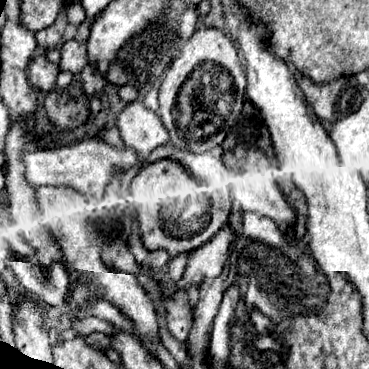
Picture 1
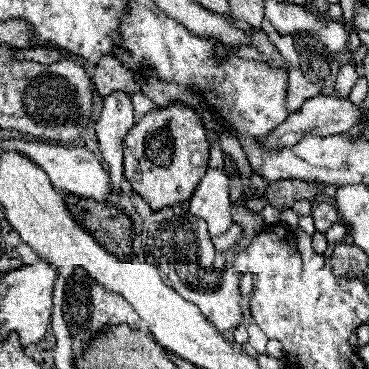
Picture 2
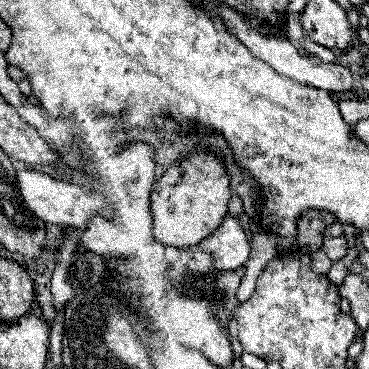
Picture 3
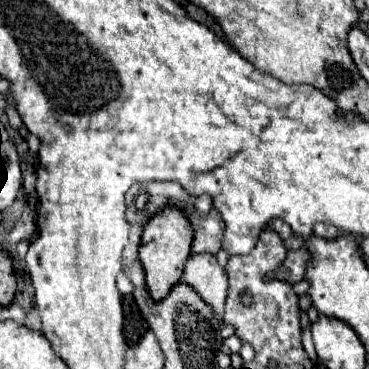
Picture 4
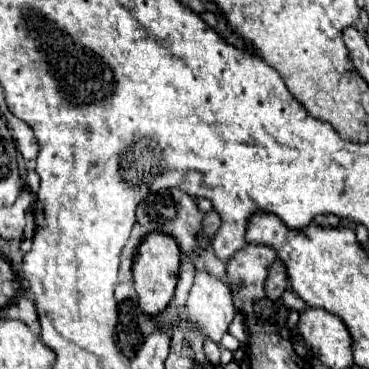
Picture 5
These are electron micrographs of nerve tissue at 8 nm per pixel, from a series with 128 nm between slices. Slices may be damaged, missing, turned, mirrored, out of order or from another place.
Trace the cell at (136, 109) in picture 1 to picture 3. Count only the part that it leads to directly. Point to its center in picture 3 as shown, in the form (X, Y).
(230, 247)

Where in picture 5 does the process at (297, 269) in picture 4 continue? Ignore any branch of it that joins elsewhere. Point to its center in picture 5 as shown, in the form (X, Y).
(277, 279)

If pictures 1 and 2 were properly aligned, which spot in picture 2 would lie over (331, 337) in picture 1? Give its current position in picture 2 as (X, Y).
(0, 64)

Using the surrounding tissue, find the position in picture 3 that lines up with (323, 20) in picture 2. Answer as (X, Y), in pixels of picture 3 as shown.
(348, 48)

